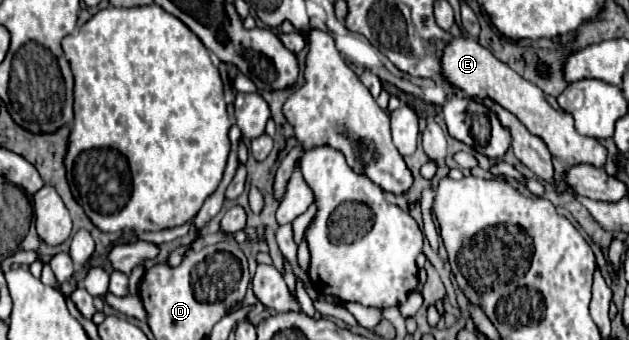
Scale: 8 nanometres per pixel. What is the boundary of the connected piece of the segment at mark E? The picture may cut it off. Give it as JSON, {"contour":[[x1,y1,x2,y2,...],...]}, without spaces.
{"contour":[[454,38,450,46,446,46,446,54,442,58,442,70,450,84,458,86,466,96,478,96,478,98,494,98,502,108,512,112,532,134,540,136,544,144,548,146,550,154,558,160,562,160,566,166,574,164,592,164,596,168,602,168,602,162,606,162,606,148,596,138,580,136,574,130,572,116,564,112,556,98,542,92,536,84,524,80,520,74,516,74,512,68,508,68,504,62,494,58,494,54,480,46,474,38]]}

